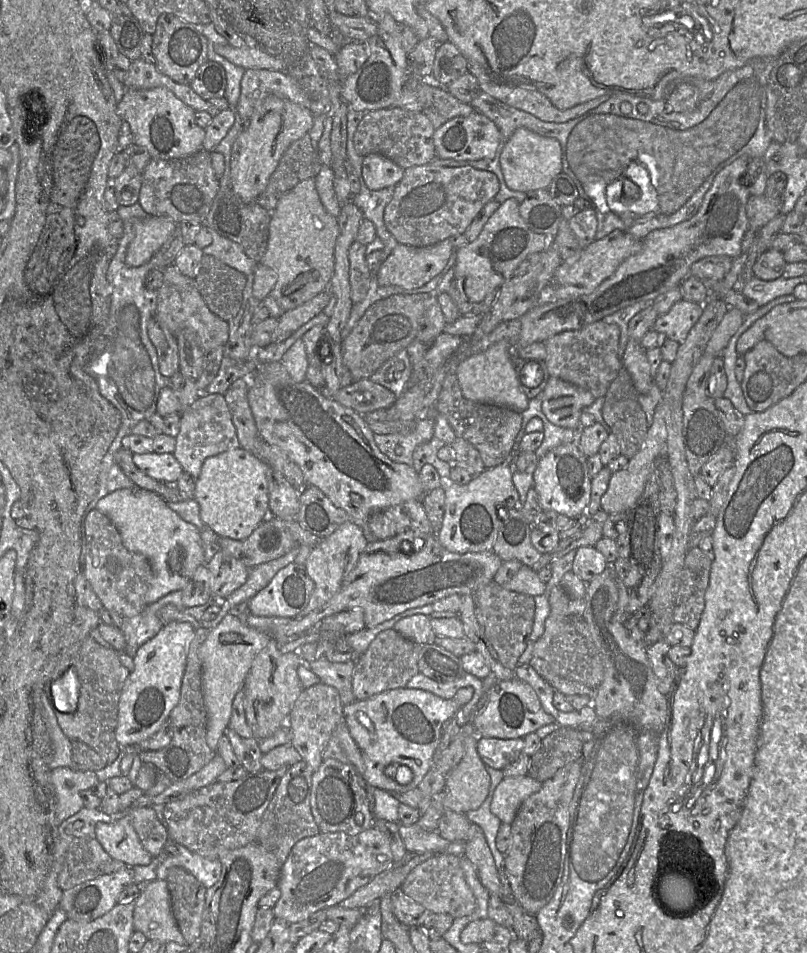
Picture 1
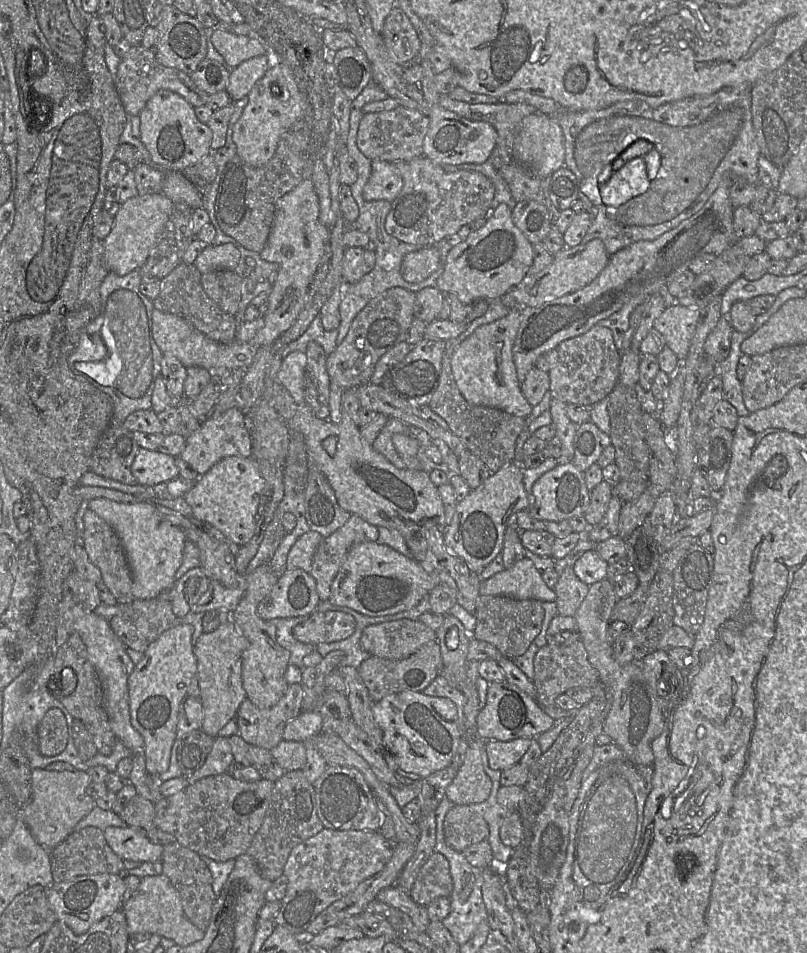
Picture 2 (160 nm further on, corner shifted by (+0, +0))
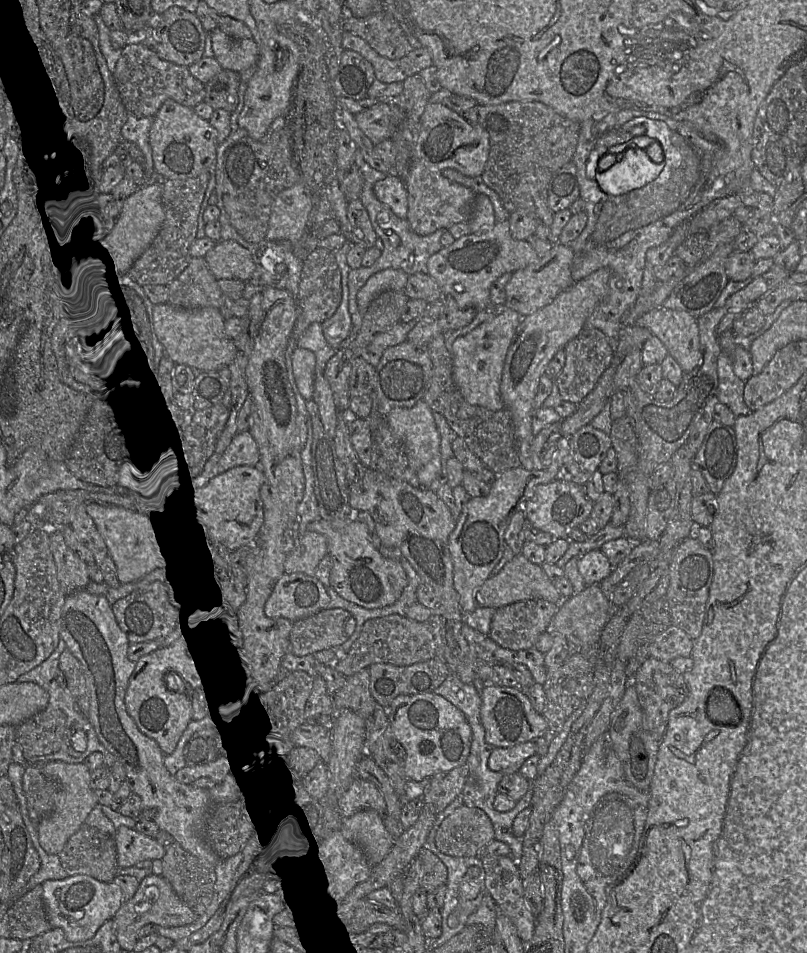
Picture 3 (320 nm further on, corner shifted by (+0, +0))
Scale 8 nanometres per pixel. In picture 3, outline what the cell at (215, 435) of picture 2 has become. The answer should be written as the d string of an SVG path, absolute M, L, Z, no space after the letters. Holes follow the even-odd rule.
M250 431L237 433L216 464L215 474L236 466L259 466L259 450Z

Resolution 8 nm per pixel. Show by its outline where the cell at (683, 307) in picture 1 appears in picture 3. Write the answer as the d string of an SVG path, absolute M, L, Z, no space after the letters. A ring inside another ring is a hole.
M659 307L646 312L635 324L649 329L652 335L658 337L684 373L696 368L702 360L698 321L688 312Z

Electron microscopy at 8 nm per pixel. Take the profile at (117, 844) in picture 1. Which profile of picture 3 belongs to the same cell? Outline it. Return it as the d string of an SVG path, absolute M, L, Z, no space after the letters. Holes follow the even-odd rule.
M118 827L114 839L119 868L133 867L142 860L162 860L165 855L165 848L155 838L139 833L135 827Z

